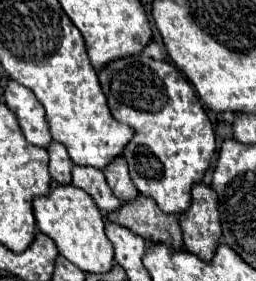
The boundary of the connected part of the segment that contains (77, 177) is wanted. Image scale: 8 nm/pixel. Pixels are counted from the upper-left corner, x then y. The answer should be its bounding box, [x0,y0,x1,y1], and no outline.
[71,166,121,212]

